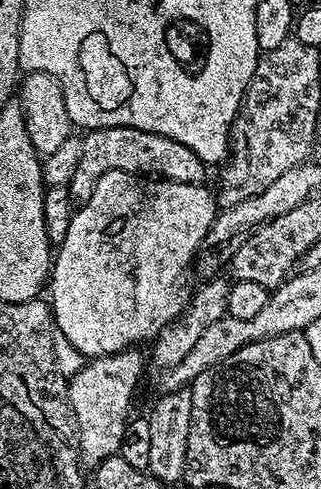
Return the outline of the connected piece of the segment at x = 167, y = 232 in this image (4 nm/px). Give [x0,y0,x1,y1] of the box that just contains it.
[51,170,219,357]

